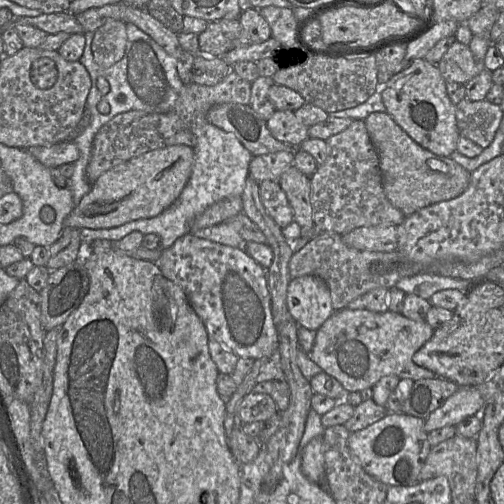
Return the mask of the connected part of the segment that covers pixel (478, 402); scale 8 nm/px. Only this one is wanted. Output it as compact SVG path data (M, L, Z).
M460 386L441 407L427 417L424 430L428 434L447 425L456 426L467 417L481 414L485 405L478 387Z

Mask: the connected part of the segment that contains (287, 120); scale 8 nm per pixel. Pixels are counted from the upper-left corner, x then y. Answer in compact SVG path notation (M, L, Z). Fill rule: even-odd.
M275 110L266 126L276 140L292 146L300 146L308 138L309 127L293 111Z

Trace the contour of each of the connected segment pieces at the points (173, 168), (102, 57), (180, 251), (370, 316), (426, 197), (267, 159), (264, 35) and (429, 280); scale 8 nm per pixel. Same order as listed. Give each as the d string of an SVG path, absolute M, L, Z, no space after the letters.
M174 145L151 150L138 157L118 164L107 170L92 184L89 192L81 199L64 221L64 227L77 229L107 229L121 226L125 223L152 218L170 207L186 186L194 164L194 151L185 145Z
M109 20L94 31L91 49L97 65L107 69L125 55L127 43L126 23Z
M187 233L175 241L175 243L162 251L160 258L154 262L160 269L162 274L178 286L182 288L187 296L187 299L195 311L195 313L202 320L206 331L208 333L209 340L215 340L223 347L234 353L238 358L250 358L256 359L269 359L273 355L277 355L278 350L278 332L276 330L272 308L271 308L271 295L268 289L267 283L267 270L261 267L254 259L252 259L243 248L235 248L224 244L212 242L206 239L202 239L194 236L192 233Z
M366 309L334 311L316 331L309 358L323 372L337 379L347 392L372 388L383 376L395 375L413 381L438 377L413 362L413 355L428 340L434 329L426 321L415 321L401 313L374 312Z
M386 111L372 112L364 121L379 156L385 195L405 216L437 202L458 197L468 187L469 171L449 156L436 155L418 145Z
M288 151L253 156L249 164L249 176L257 183L264 180L279 182L283 172L293 166L293 161L293 152Z
M251 7L242 11L238 20L241 25L241 33L235 40L233 47L260 44L271 38L271 28L260 14L259 9Z
M427 271L404 277L395 286L405 294L415 294L425 300L430 300L434 293L441 290L457 289L466 294L469 282L469 280Z

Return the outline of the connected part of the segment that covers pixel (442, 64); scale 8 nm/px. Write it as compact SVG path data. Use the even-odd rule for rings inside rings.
M457 40L442 56L437 66L446 83L461 84L466 84L485 68L484 62L474 57L469 45Z

